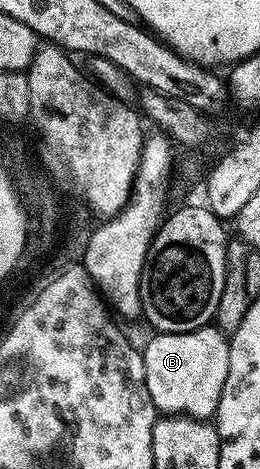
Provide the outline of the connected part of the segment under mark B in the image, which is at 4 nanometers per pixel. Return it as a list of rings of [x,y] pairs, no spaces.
[[[211,323],[196,331],[155,332],[153,336],[141,354],[148,395],[152,395],[155,410],[162,415],[213,418],[218,412],[220,391],[224,391],[224,379],[228,379],[230,342],[227,334]]]

